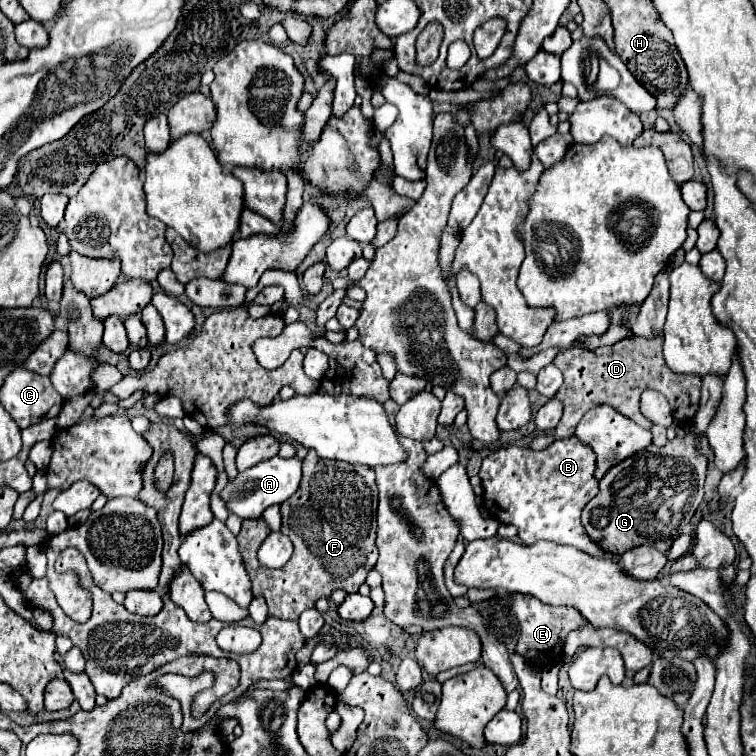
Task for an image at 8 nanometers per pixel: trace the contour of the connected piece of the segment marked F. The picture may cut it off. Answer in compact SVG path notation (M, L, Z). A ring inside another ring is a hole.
M309 451L303 459L303 479L295 495L281 503L281 533L285 533L293 545L293 557L287 565L279 569L267 569L257 561L257 549L263 539L269 535L263 519L243 521L243 527L237 535L239 551L245 563L245 569L251 577L251 591L255 597L263 597L269 605L269 615L279 619L299 619L305 609L313 609L321 597L331 597L335 589L345 589L355 593L361 583L365 583L367 573L375 567L377 547L375 547L375 517L377 517L377 485L375 473L371 467L345 461L327 461L321 459L315 451Z

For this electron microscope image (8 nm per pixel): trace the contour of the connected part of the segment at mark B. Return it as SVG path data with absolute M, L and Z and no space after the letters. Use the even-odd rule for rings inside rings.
M575 435L569 439L557 439L541 451L519 449L513 445L491 453L483 459L479 469L483 507L489 509L489 515L499 523L515 525L517 537L523 545L533 545L545 539L561 545L573 545L587 555L611 559L615 555L601 551L601 547L591 543L579 521L583 507L599 491L593 475L593 463L593 451L589 451L589 447L585 447L585 443L581 443Z

